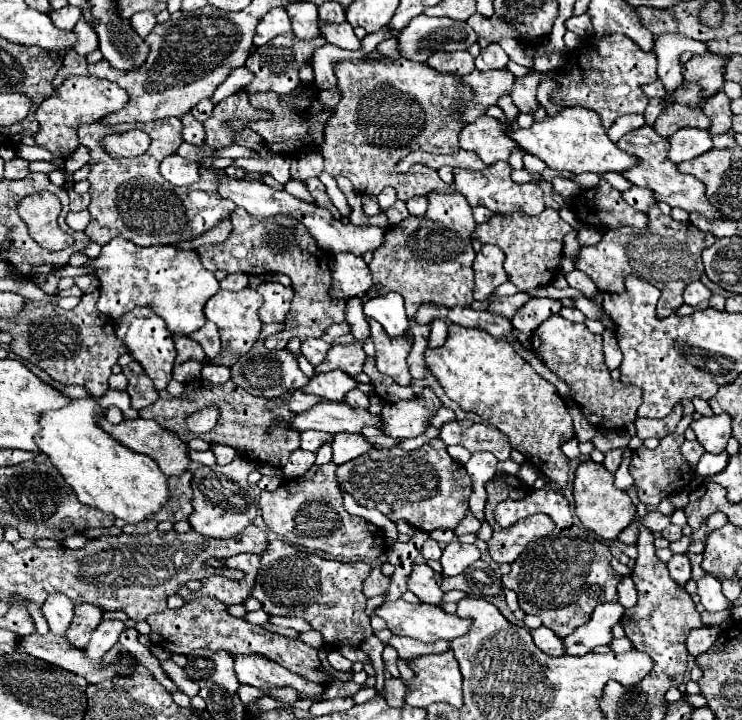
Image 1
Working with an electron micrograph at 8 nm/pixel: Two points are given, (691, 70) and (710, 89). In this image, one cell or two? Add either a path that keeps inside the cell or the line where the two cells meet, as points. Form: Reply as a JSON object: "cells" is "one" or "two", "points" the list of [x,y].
{"cells":"one","points":[[710,77]]}

